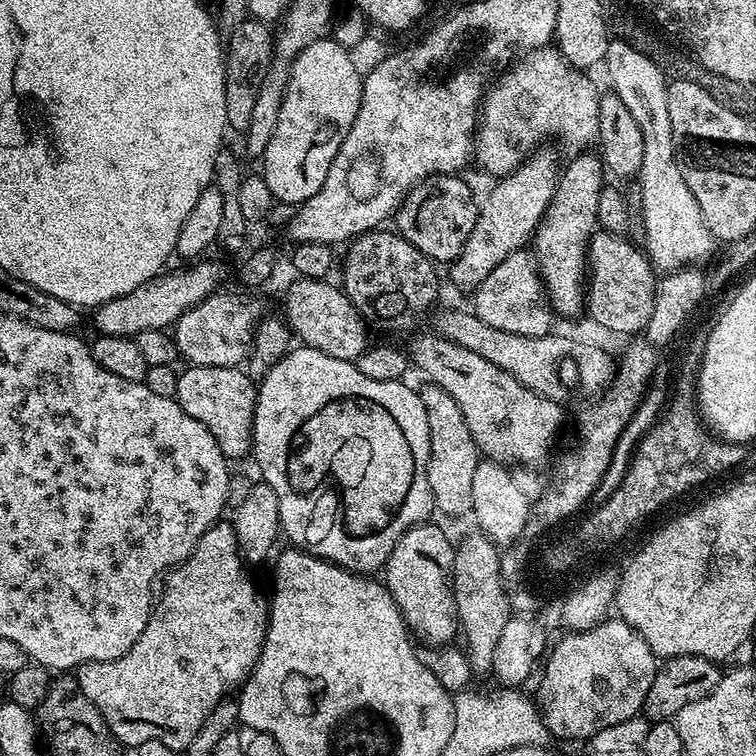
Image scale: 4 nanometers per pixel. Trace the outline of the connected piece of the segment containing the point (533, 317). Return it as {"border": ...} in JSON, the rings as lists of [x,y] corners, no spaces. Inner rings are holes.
{"border":[[[531,251],[512,252],[498,264],[490,274],[475,289],[476,316],[486,326],[494,326],[494,330],[506,330],[510,334],[523,336],[549,335],[554,317],[554,309],[544,291],[544,282],[536,257]]]}

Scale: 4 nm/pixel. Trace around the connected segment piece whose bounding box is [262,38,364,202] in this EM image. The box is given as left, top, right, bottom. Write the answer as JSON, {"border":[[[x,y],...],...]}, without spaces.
{"border":[[[320,39],[305,43],[296,59],[291,61],[292,77],[288,80],[288,93],[283,93],[280,102],[276,135],[272,137],[270,146],[266,146],[262,157],[264,181],[266,186],[270,186],[273,197],[280,202],[307,200],[314,183],[304,168],[312,167],[313,174],[320,178],[336,159],[338,148],[335,143],[316,144],[316,120],[332,120],[334,127],[347,130],[360,112],[364,82],[362,72],[352,61],[353,53],[335,39]]]}

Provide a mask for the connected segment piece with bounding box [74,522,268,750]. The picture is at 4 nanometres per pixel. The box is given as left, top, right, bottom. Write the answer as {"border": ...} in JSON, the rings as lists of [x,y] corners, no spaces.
{"border":[[[217,522],[213,524],[210,530],[206,530],[206,534],[202,534],[202,538],[196,544],[196,549],[188,555],[188,559],[167,573],[168,581],[166,581],[167,576],[163,581],[163,584],[165,583],[164,593],[161,596],[159,593],[152,609],[152,614],[146,622],[146,630],[142,630],[138,642],[134,642],[134,646],[129,652],[122,654],[122,658],[117,660],[90,662],[89,664],[82,664],[75,669],[74,679],[80,689],[80,693],[86,698],[90,698],[90,702],[94,702],[94,706],[102,714],[106,726],[112,731],[114,738],[120,741],[121,745],[148,744],[153,740],[154,743],[165,744],[168,748],[187,749],[188,743],[198,734],[198,730],[204,725],[204,720],[207,716],[220,705],[221,700],[225,699],[229,694],[235,693],[243,685],[244,681],[252,673],[252,668],[258,662],[260,651],[264,645],[264,633],[268,630],[268,608],[266,607],[265,597],[264,600],[260,597],[260,592],[256,589],[255,582],[248,577],[248,572],[244,569],[245,561],[242,559],[242,552],[238,547],[235,527],[231,523],[224,523]]]}

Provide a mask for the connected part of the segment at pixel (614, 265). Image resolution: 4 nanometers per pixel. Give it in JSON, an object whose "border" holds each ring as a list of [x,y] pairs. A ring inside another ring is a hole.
{"border":[[[608,230],[592,237],[586,308],[604,327],[612,330],[618,327],[622,332],[630,332],[636,324],[641,325],[644,319],[650,319],[650,312],[655,306],[658,276],[647,255],[623,238],[623,235]]]}

